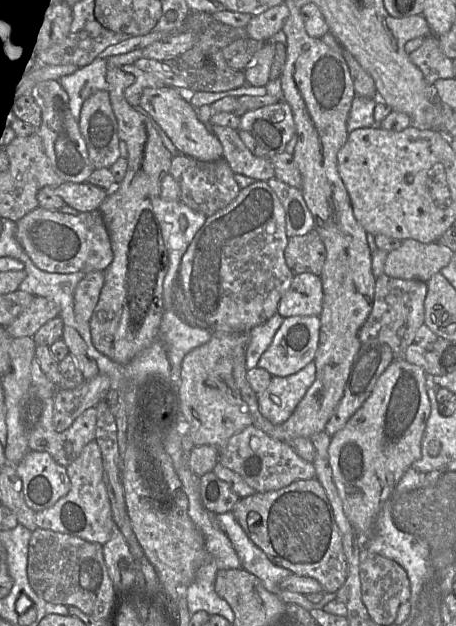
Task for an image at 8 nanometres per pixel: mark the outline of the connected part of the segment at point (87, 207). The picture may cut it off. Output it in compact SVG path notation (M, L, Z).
M63 182L55 187L55 194L63 199L66 205L78 212L99 210L108 192L89 182L77 184Z

